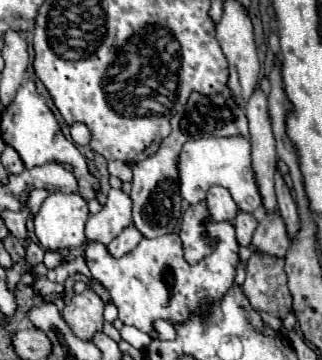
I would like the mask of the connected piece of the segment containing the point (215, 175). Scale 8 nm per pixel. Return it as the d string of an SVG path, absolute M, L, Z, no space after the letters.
M231 136L231 138L201 138L185 142L177 166L179 166L179 192L181 198L189 204L197 204L205 198L207 190L215 184L221 184L229 188L235 204L241 210L253 212L261 206L261 196L257 192L257 182L253 178L251 170L251 158L249 158L249 140L243 136Z

